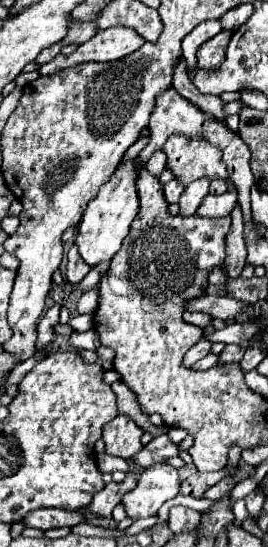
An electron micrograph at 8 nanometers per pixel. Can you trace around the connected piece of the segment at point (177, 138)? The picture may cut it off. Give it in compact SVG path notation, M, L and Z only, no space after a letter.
M177 133L165 141L163 153L167 155L167 169L173 171L181 185L189 185L201 177L211 181L229 177L221 159L221 149L205 139Z

